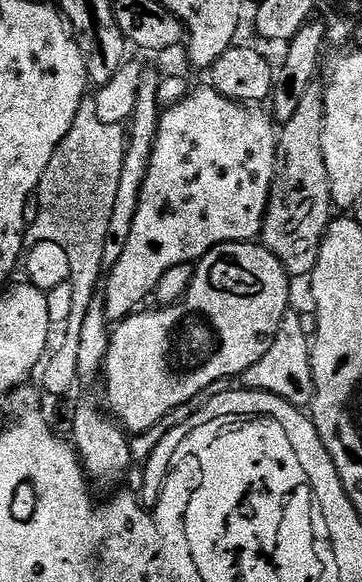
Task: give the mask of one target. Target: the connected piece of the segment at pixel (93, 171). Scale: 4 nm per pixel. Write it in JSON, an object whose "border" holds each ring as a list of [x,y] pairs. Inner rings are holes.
{"border":[[[88,96],[84,98],[81,108],[77,108],[77,116],[73,116],[73,128],[69,128],[65,140],[61,140],[57,152],[53,152],[53,160],[49,160],[39,181],[39,211],[36,214],[34,211],[26,227],[25,238],[31,244],[52,241],[65,250],[69,256],[70,283],[73,288],[73,310],[63,330],[63,343],[42,367],[41,390],[44,395],[63,398],[79,382],[77,348],[81,348],[81,324],[85,324],[85,312],[89,312],[89,304],[97,297],[98,290],[95,289],[98,286],[100,289],[105,274],[105,236],[109,236],[109,220],[113,220],[127,139],[123,126],[101,124],[101,120],[97,120],[95,99]]]}

